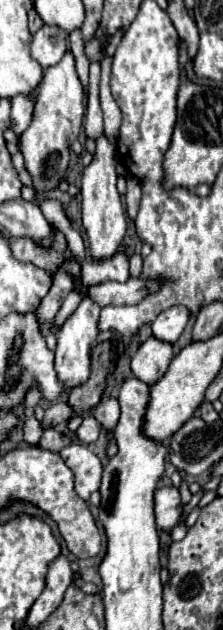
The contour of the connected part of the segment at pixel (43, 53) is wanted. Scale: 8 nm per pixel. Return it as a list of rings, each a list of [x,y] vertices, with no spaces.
[[[42,26],[32,40],[32,58],[42,68],[56,66],[68,50],[66,40],[68,40],[68,34],[58,26]]]

